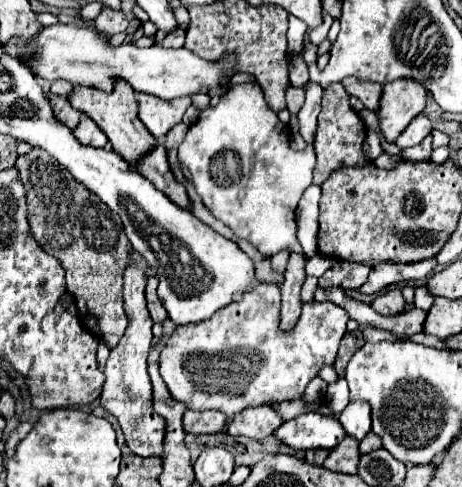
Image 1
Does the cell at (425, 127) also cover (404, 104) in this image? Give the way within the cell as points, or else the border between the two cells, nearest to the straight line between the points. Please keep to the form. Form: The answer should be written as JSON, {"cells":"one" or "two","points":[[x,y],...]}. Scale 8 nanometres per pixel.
{"cells":"two","points":[[395,143],[395,140],[397,140],[397,138],[409,127],[409,124],[412,123],[412,121],[416,119],[417,116],[422,115]]}

